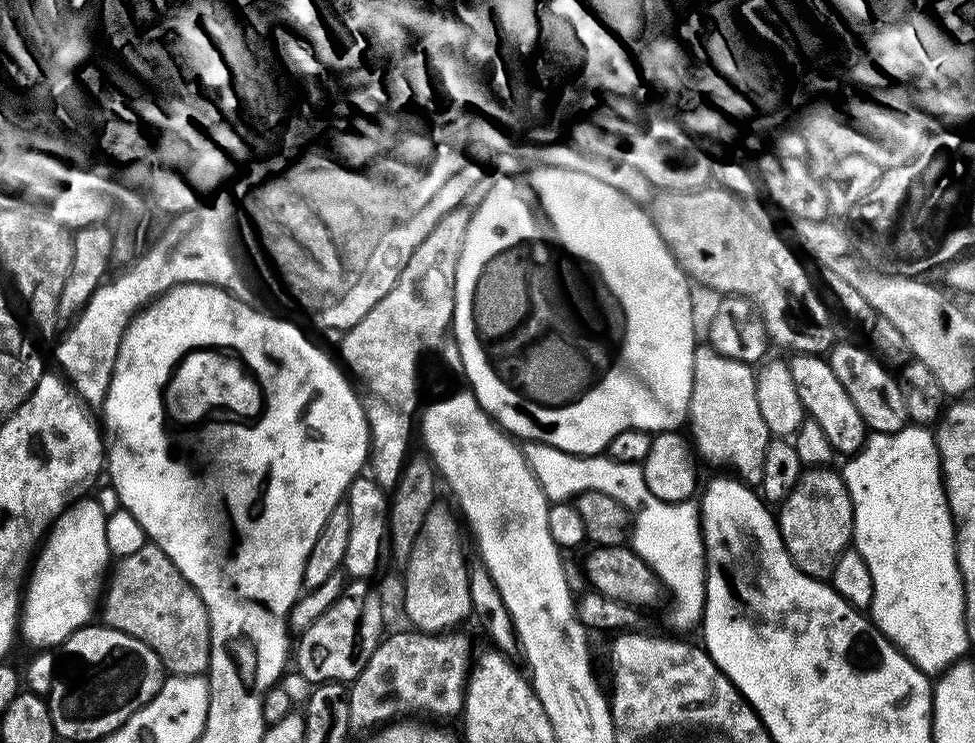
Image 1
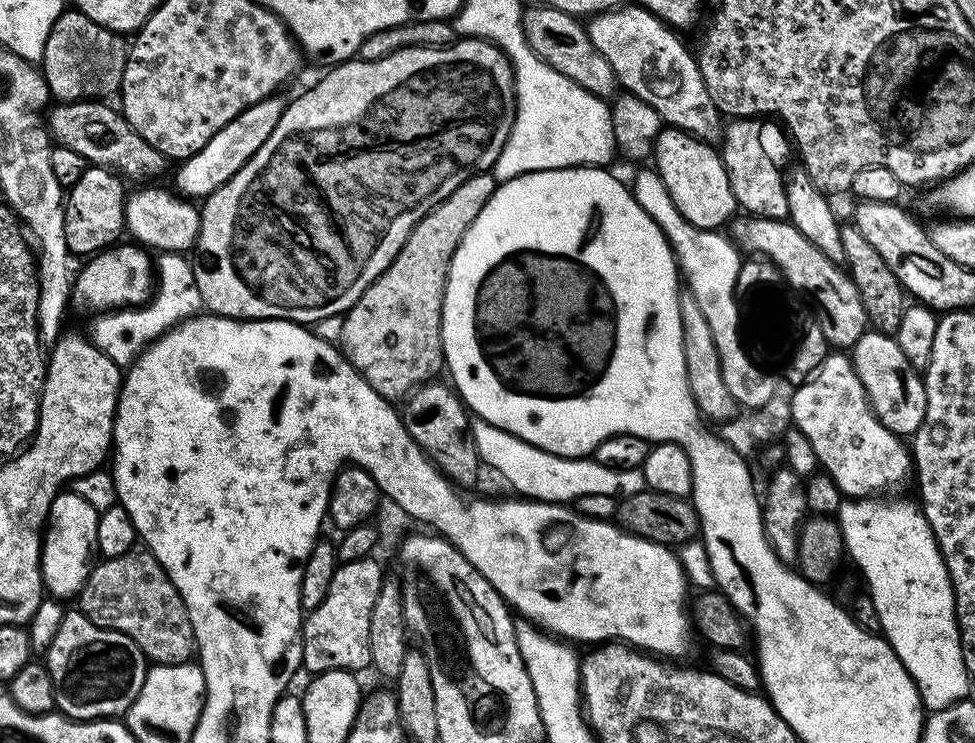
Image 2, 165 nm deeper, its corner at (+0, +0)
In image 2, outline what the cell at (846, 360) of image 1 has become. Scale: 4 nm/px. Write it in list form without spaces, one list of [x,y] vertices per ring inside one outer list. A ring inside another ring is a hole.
[[[869,330],[858,338],[858,342],[850,349],[852,369],[862,382],[864,392],[868,395],[868,404],[872,413],[895,436],[911,438],[922,426],[926,418],[926,390],[923,375],[910,366],[910,358],[902,354],[902,346],[898,346],[895,335],[888,335],[877,330]]]

